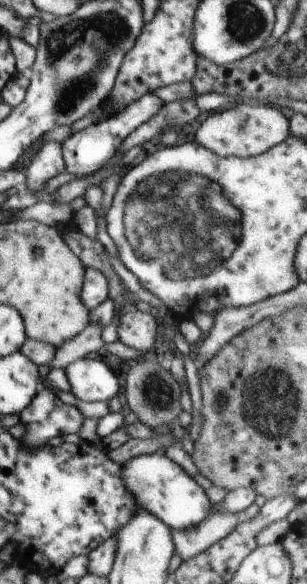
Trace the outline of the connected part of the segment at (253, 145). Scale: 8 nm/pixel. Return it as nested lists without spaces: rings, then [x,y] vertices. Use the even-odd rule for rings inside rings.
[[[241,103],[236,108],[229,108],[229,110],[215,110],[211,116],[205,118],[196,131],[194,141],[221,157],[249,158],[273,148],[289,135],[289,120],[283,115],[280,108],[268,103],[258,106]]]

